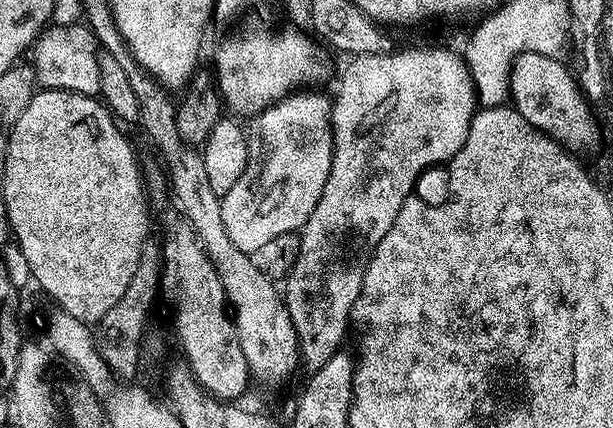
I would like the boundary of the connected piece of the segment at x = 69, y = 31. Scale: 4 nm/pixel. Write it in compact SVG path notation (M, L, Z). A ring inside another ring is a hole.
M84 23L46 27L33 42L31 49L31 67L37 76L37 83L42 89L54 88L60 92L81 92L84 96L97 96L99 93L99 45L93 32Z

